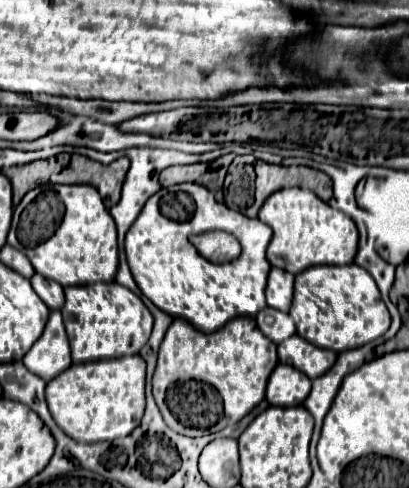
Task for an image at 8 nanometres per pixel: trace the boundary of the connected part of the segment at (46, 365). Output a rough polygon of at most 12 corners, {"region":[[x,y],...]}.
{"region":[[60,311],[22,361],[44,381],[72,365]]}

